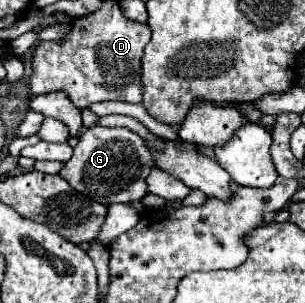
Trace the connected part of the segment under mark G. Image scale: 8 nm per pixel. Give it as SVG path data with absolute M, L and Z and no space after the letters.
M88 128L74 148L72 158L64 164L60 176L80 194L90 196L100 204L134 202L148 194L146 178L156 168L156 160L146 142L128 128Z

